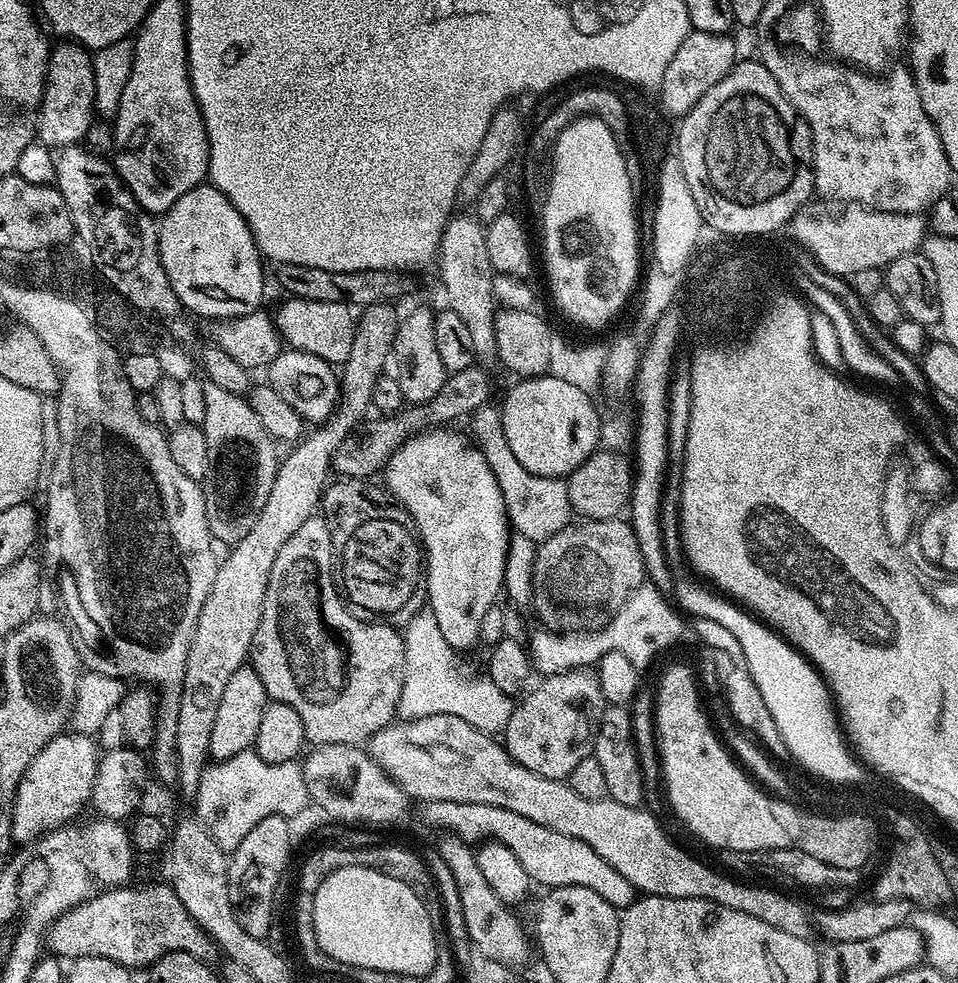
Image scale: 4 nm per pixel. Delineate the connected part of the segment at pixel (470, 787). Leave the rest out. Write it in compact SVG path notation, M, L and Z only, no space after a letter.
M434 714L430 718L387 724L372 735L370 754L376 759L378 766L382 766L382 770L386 770L391 780L413 801L482 802L486 806L502 806L502 810L514 810L514 814L522 814L522 818L530 818L530 822L538 822L538 826L550 826L550 830L558 830L558 834L570 834L570 838L586 842L586 846L591 846L598 858L606 858L606 862L610 862L610 866L614 866L614 870L618 870L618 874L626 878L626 882L633 884L637 893L670 898L702 898L718 902L718 906L730 906L730 910L742 910L742 914L751 914L752 917L774 926L774 930L782 930L795 936L809 935L810 912L798 901L791 900L786 893L775 892L772 888L759 888L756 884L743 884L740 881L742 879L735 875L695 860L664 833L663 826L650 813L644 812L643 807L622 806L622 802L607 798L582 798L582 794L578 794L571 783L542 778L542 774L526 770L526 766L514 762L514 758L495 735L470 726L470 722L462 718L454 718L454 714Z

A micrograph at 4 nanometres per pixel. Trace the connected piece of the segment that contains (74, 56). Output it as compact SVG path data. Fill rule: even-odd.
M60 42L48 54L48 73L44 79L44 97L40 103L40 118L38 121L38 140L46 147L61 150L79 145L80 140L92 128L92 116L97 115L96 98L94 96L94 66L93 53L75 42Z

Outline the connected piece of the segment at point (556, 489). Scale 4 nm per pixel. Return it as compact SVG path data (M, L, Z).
M489 402L474 410L470 423L475 443L482 450L490 470L494 470L498 490L502 490L502 498L508 511L508 523L515 533L537 542L558 534L558 530L565 528L574 516L567 483L558 476L530 474L530 470L526 470L526 466L522 466L518 458L514 458L510 451L510 442L506 442L506 434L502 430L500 409L495 403Z

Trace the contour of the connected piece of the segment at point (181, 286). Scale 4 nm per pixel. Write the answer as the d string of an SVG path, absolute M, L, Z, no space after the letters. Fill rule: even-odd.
M212 183L199 184L186 190L159 221L159 240L162 266L169 284L184 309L193 317L204 316L216 320L229 320L242 314L261 311L264 300L264 268L262 257L252 237L250 226L236 207Z

